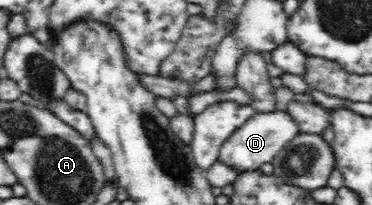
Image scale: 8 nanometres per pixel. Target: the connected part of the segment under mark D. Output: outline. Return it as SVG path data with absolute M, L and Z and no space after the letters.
M286 110L275 113L256 113L241 127L238 127L221 146L218 159L238 173L259 170L263 164L271 163L273 158L298 134L299 126Z

